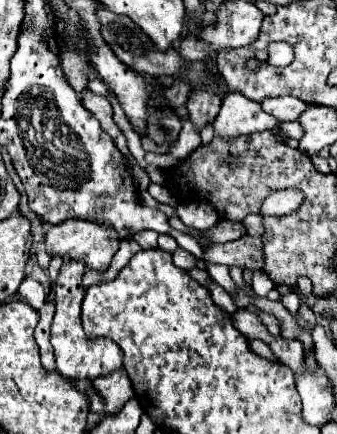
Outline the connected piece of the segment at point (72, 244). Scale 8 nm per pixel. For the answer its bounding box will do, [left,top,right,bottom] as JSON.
[46,220,118,270]

